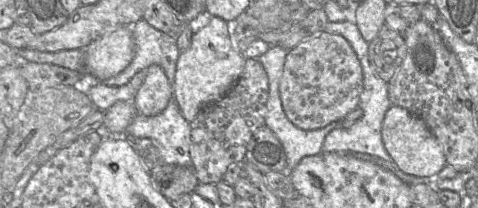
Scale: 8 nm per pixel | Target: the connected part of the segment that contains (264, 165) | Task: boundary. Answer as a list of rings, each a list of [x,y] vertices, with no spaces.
[[[265,124],[254,132],[247,144],[245,162],[264,174],[272,171],[286,173],[283,145]]]

